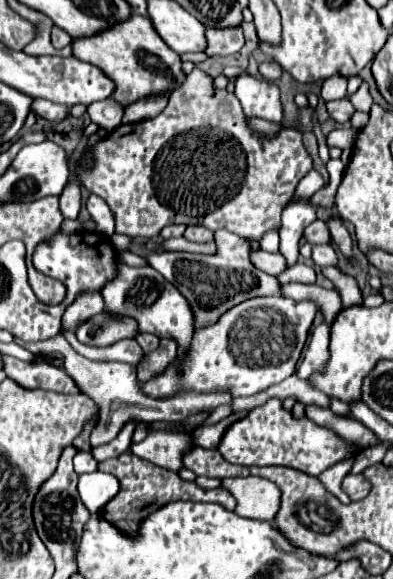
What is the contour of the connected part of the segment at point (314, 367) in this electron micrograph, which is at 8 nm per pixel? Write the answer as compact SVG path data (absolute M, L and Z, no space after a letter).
M322 323L320 327L316 327L312 331L312 339L310 345L306 349L304 361L300 363L296 375L306 379L310 377L314 371L322 371L324 363L328 359L328 333L330 333L330 323Z

